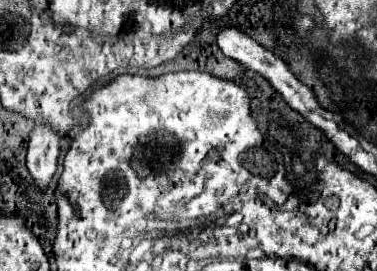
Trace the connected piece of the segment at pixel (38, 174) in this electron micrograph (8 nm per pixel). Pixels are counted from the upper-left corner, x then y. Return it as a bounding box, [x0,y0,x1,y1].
[27,125,59,189]

